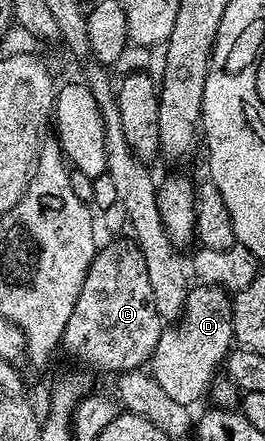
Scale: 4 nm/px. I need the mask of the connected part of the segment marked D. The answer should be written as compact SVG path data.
M194 285L185 307L181 309L179 321L162 329L149 361L150 373L171 400L193 406L212 387L215 372L222 367L234 343L233 334L233 299L230 291L222 286Z

